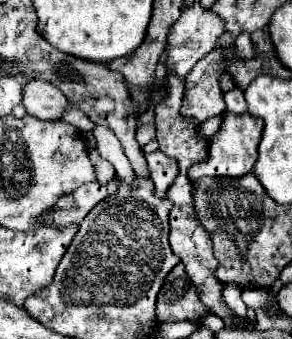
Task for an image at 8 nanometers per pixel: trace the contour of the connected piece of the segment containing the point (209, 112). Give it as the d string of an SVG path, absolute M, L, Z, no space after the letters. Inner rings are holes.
M211 51L185 77L187 91L183 93L183 111L181 111L185 119L203 123L209 117L223 113L225 103L223 103L223 91L219 87L221 73L225 73L223 55L221 51Z

